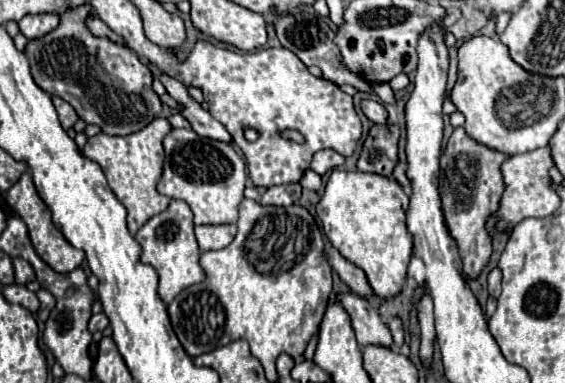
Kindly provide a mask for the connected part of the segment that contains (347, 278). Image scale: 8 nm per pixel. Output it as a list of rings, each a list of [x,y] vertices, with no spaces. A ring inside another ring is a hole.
[[[327,246],[327,258],[329,258],[331,266],[337,270],[339,278],[351,288],[351,292],[355,292],[355,294],[359,294],[359,296],[363,296],[363,298],[371,298],[371,296],[373,296],[373,290],[371,290],[371,286],[369,286],[369,282],[367,282],[367,276],[365,276],[365,272],[363,272],[361,268],[357,268],[357,266],[351,264],[351,262],[347,262],[347,260],[345,260],[335,248],[331,248],[331,246]]]

